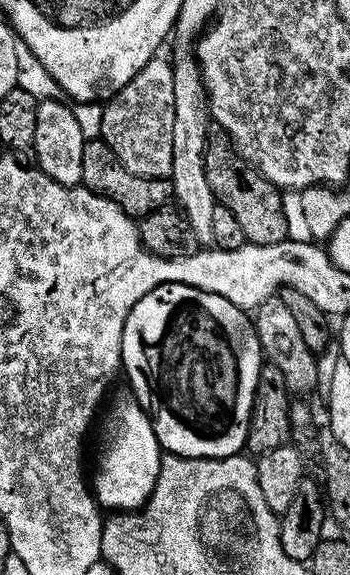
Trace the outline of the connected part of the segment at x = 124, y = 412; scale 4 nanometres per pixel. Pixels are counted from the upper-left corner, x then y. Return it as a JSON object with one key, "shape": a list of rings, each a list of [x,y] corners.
{"shape":[[[123,391],[110,405],[110,418],[106,421],[106,446],[98,457],[98,470],[95,471],[94,477],[92,473],[92,492],[99,506],[106,511],[141,510],[156,487],[163,456],[164,450],[156,439],[149,413],[142,410],[133,393]]]}

